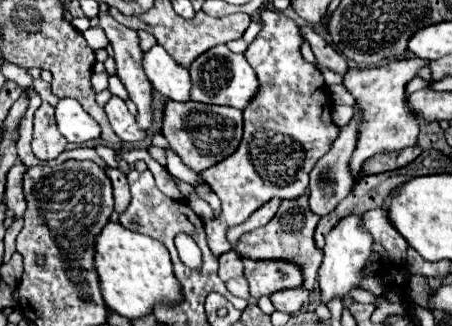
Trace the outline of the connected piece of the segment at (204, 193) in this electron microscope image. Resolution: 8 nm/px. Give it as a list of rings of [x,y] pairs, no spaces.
[[[203,182],[203,184],[199,184],[199,186],[195,186],[195,194],[199,196],[199,198],[203,198],[215,212],[219,212],[219,208],[221,208],[221,204],[219,204],[219,198],[217,198],[217,194]]]

